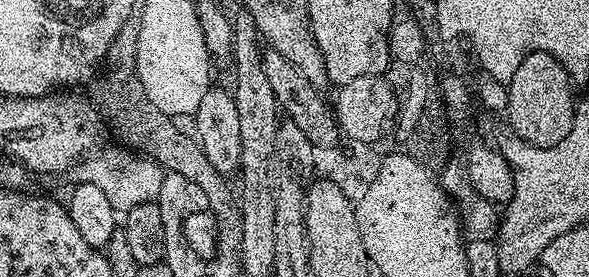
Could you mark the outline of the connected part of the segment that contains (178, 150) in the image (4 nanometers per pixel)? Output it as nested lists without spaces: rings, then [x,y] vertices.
[[[133,17],[124,22],[122,29],[118,29],[118,37],[114,37],[106,56],[108,72],[95,80],[96,88],[90,92],[90,98],[96,104],[99,118],[104,120],[107,130],[113,131],[125,148],[141,155],[148,155],[168,171],[182,173],[182,177],[194,181],[194,185],[208,192],[208,205],[211,214],[216,214],[216,231],[220,234],[214,243],[215,254],[222,251],[234,251],[239,254],[240,248],[236,246],[236,239],[242,241],[241,208],[235,198],[232,200],[232,195],[224,184],[227,183],[225,176],[220,175],[218,169],[210,165],[210,161],[206,161],[206,153],[200,151],[199,142],[189,132],[188,136],[186,132],[180,131],[179,125],[176,124],[179,122],[175,118],[162,113],[148,100],[138,81],[136,46],[139,28],[139,18]]]

